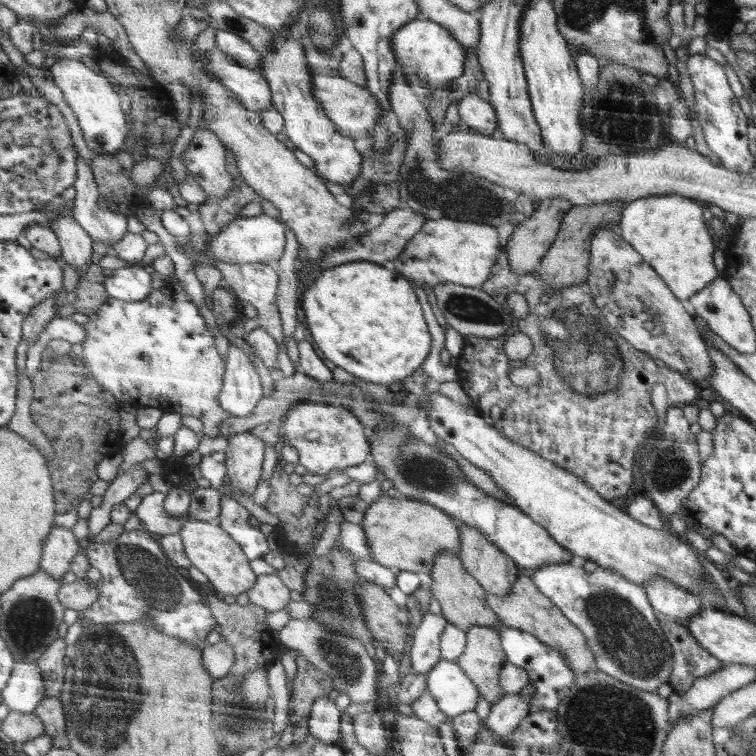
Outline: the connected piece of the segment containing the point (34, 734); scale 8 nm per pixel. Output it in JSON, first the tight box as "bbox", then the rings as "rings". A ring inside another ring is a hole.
{"bbox":[1,711,47,745],"rings":[[[11,711],[8,716],[4,720],[1,730],[16,742],[25,745],[26,742],[47,734],[45,723],[42,718],[39,718],[37,711]]]}

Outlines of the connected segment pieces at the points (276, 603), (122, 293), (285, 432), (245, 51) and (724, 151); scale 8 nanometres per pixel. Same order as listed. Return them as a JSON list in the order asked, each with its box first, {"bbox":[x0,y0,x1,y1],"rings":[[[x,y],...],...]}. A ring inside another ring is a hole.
[{"bbox":[247,574,290,612],"rings":[[[274,574],[258,576],[257,584],[247,595],[250,603],[270,612],[282,610],[290,602],[290,590]]]},{"bbox":[105,264,155,302],"rings":[[[134,264],[118,269],[105,283],[110,296],[126,302],[146,300],[155,289],[153,274]]]},{"bbox":[280,402,372,477],"rings":[[[304,402],[292,406],[280,421],[282,437],[298,451],[299,464],[304,466],[307,474],[330,477],[344,473],[350,466],[358,466],[370,459],[372,454],[369,429],[352,411],[330,403]]]},{"bbox":[216,29,261,70],"rings":[[[216,29],[216,47],[222,52],[228,54],[228,56],[234,59],[237,63],[241,63],[242,66],[250,67],[251,69],[261,70],[259,68],[261,63],[261,54],[254,50],[254,47],[250,45],[246,40],[224,32],[224,30]]]},{"bbox":[687,54,754,172],"rings":[[[706,54],[689,55],[687,60],[688,74],[694,87],[696,120],[702,127],[708,148],[720,158],[722,166],[728,170],[751,172],[754,156],[748,149],[746,136],[746,116],[736,104],[734,92],[726,80],[724,68]]]}]

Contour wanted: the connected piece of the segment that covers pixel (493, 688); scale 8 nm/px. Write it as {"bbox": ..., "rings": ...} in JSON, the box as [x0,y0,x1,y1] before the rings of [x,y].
{"bbox":[455,626,507,704],"rings":[[[473,626],[466,631],[466,644],[460,658],[455,660],[458,666],[464,670],[466,676],[477,686],[480,696],[496,704],[504,696],[503,688],[499,685],[499,674],[507,663],[507,656],[501,646],[501,635],[488,626]]]}

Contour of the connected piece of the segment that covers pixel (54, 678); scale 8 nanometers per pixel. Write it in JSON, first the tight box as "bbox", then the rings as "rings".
{"bbox":[38,637,69,697],"rings":[[[64,637],[58,638],[45,652],[45,656],[38,660],[50,697],[61,697],[67,684],[67,656],[69,645]]]}

